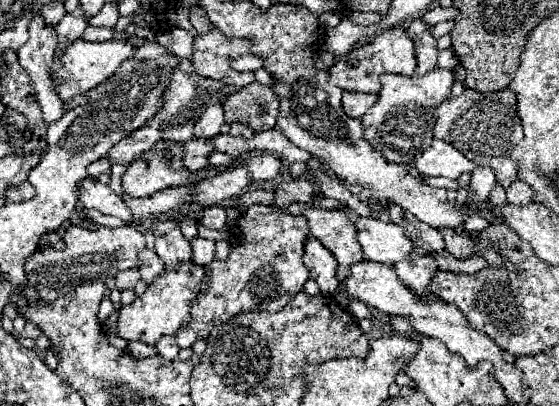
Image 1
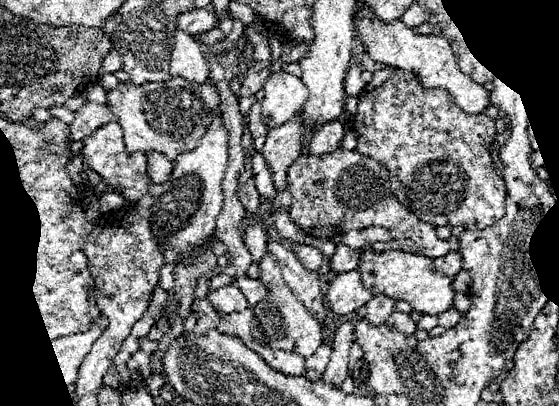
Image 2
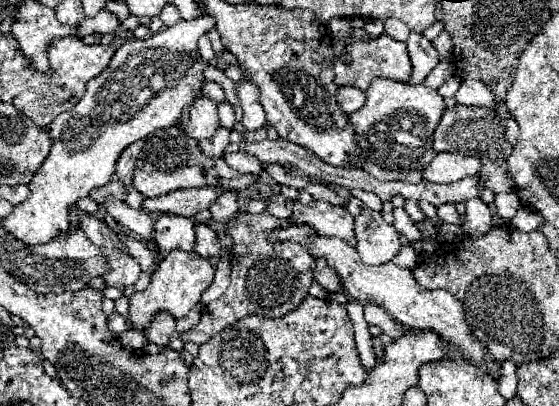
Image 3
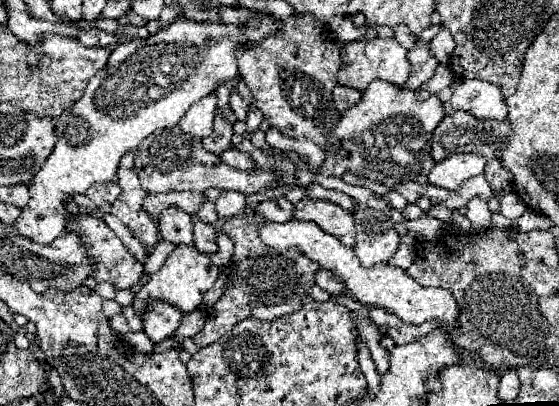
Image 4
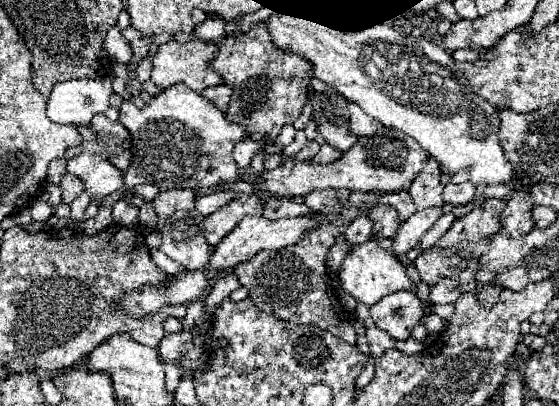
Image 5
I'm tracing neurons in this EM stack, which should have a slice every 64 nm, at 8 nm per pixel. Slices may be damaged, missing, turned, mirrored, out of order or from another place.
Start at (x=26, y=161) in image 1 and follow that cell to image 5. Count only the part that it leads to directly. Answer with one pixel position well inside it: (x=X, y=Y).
(x=547, y=146)

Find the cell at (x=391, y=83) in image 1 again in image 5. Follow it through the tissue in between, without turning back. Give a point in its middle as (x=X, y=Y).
(x=180, y=142)

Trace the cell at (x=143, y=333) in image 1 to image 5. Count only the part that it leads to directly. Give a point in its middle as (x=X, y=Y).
(x=369, y=273)

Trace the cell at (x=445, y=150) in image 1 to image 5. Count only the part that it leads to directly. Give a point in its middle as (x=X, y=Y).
(x=99, y=178)

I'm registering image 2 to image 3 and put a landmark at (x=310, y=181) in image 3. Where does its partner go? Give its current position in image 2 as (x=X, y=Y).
(x=248, y=182)

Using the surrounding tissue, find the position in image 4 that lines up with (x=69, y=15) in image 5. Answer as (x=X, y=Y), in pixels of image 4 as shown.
(x=489, y=15)

